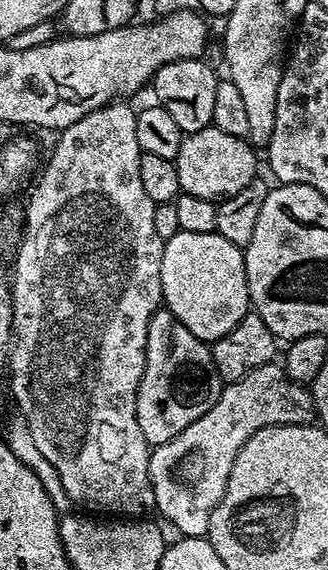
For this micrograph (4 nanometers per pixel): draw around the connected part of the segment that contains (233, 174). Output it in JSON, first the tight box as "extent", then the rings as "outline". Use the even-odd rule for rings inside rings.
{"extent":[175,125,258,201],"outline":[[[212,125],[185,135],[175,160],[182,192],[214,201],[239,193],[239,189],[251,185],[251,181],[258,178],[257,155],[253,151],[256,151],[254,144],[248,138],[231,137],[231,133],[223,133],[223,129]]]}

